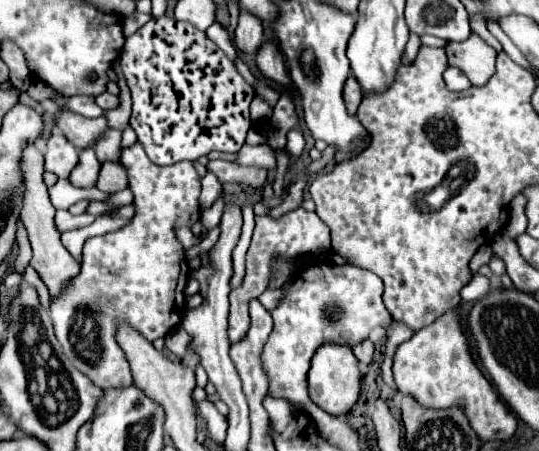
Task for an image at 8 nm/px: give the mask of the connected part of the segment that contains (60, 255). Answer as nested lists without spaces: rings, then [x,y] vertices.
[[[25,143],[21,151],[21,185],[23,185],[23,207],[21,207],[21,221],[27,227],[29,241],[33,247],[31,267],[39,273],[43,283],[49,287],[51,295],[57,295],[67,279],[77,275],[79,261],[75,261],[69,251],[61,243],[61,233],[55,225],[55,207],[51,205],[47,185],[43,181],[43,155],[35,143]]]

